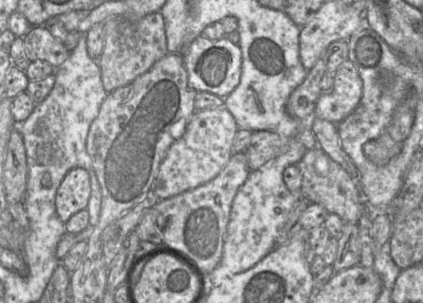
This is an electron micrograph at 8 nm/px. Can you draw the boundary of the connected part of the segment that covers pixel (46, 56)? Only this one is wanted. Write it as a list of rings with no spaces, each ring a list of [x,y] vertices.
[[[34,26],[23,37],[24,54],[31,61],[46,61],[55,69],[63,64],[70,52],[64,43],[56,39],[48,27]]]

